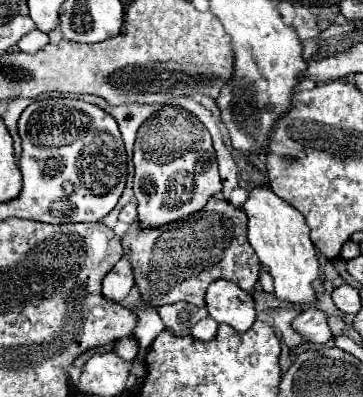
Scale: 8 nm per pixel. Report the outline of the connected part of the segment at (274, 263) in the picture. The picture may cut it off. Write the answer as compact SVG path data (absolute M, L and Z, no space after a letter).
M254 188L242 206L248 214L248 240L260 258L260 264L274 278L274 294L290 306L308 306L316 302L312 282L318 278L318 254L310 240L310 228L298 210L288 206L270 188Z

